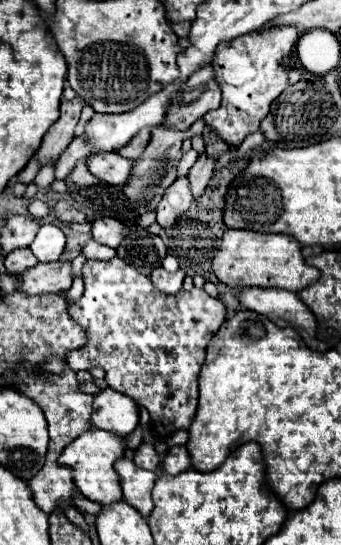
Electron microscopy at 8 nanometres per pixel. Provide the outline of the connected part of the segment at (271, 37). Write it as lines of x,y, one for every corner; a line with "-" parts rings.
267,26
259,32
223,42
215,50
211,66
215,70
215,80
223,92
223,102
217,110
207,112
203,120
223,140
227,140
229,146
239,146
245,136
255,132
261,120
269,114
273,100
289,86
289,76
283,60
289,56
297,40
299,30
295,26

